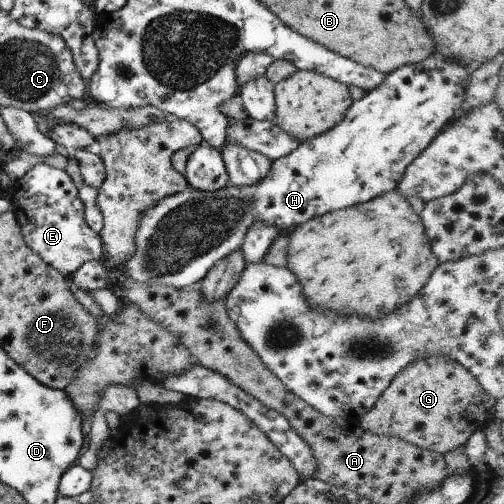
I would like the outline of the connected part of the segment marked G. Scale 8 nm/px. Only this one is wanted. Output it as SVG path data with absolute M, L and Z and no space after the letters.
M431 356L426 363L423 358L416 359L403 368L383 390L373 407L359 418L359 427L369 433L397 437L418 448L444 456L447 452L463 449L473 432L486 428L494 420L492 409L495 402L463 366L446 357Z

